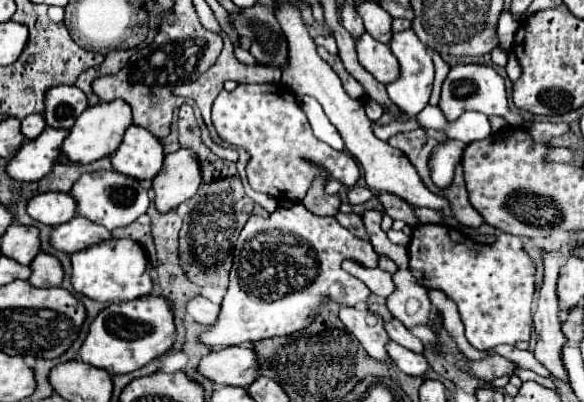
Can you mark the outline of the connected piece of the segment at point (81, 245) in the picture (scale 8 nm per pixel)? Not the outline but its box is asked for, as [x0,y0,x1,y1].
[50,216,112,254]

